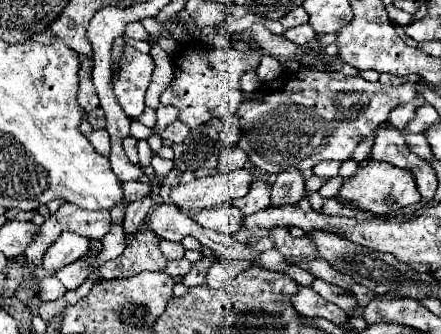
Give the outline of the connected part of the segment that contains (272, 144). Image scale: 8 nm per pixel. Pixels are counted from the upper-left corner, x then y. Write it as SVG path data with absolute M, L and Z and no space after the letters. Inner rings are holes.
M317 69L283 73L277 79L261 85L251 97L245 97L235 115L241 117L241 139L237 145L247 151L249 163L259 173L279 173L285 169L313 169L321 161L345 161L353 155L357 145L369 137L389 115L389 111L415 97L411 83L399 87L385 87L379 81L365 81L361 75L347 77L343 73L325 73Z

